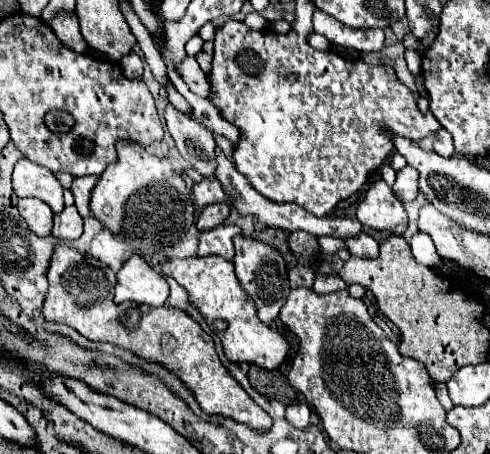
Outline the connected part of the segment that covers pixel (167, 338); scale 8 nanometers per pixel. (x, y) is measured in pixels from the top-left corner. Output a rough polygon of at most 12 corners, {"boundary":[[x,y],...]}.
{"boundary":[[56,245],[46,321],[174,371],[206,413],[272,417],[182,309],[114,303],[116,273]]}

